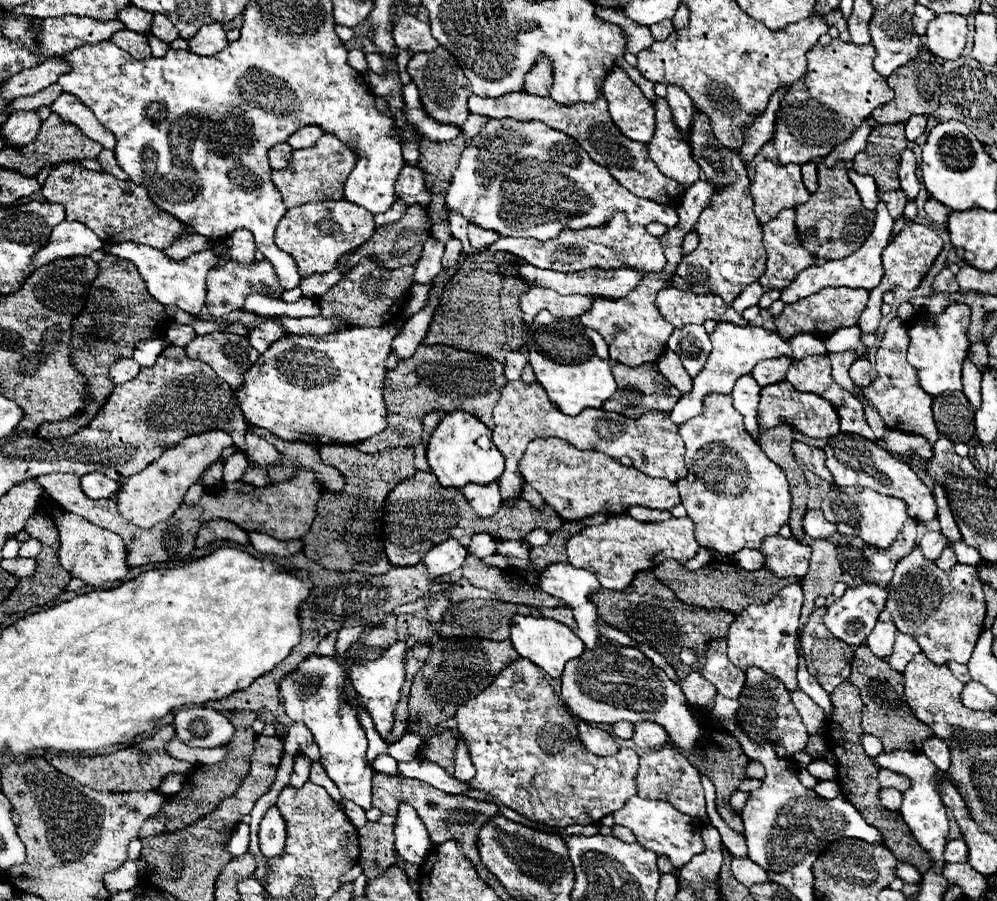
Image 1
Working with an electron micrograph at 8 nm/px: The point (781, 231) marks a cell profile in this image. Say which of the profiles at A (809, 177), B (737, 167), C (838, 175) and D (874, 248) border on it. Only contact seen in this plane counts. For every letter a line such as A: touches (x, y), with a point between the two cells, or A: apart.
A: apart
B: touches (765, 253)
C: touches (798, 236)
D: touches (796, 276)

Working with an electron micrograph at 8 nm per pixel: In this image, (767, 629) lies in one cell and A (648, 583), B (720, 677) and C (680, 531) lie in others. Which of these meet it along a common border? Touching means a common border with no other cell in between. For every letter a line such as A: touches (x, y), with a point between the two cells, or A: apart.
A: touches (728, 627)
B: touches (730, 660)
C: apart

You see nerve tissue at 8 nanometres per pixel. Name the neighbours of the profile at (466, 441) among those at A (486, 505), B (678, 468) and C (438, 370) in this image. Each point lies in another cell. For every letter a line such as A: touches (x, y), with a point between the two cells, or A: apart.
A: touches (478, 483)
B: touches (503, 458)
C: touches (471, 414)

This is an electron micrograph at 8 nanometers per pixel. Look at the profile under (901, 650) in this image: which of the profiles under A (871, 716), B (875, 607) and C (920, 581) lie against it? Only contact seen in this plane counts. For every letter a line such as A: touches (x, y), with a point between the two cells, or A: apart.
A: touches (892, 667)
B: apart
C: touches (912, 637)

